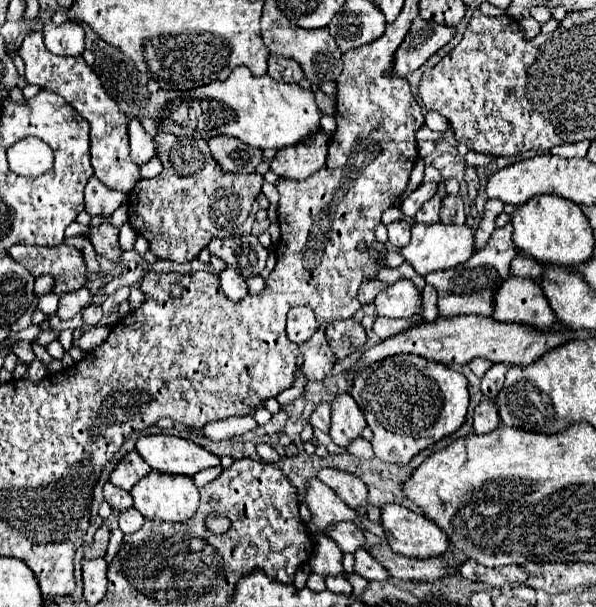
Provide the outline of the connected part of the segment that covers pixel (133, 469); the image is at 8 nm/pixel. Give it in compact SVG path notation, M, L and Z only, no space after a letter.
M131 451L119 461L119 465L111 473L109 481L125 491L131 491L137 481L141 481L143 477L149 475L149 471L151 471L151 467L147 465L147 461L137 451Z

